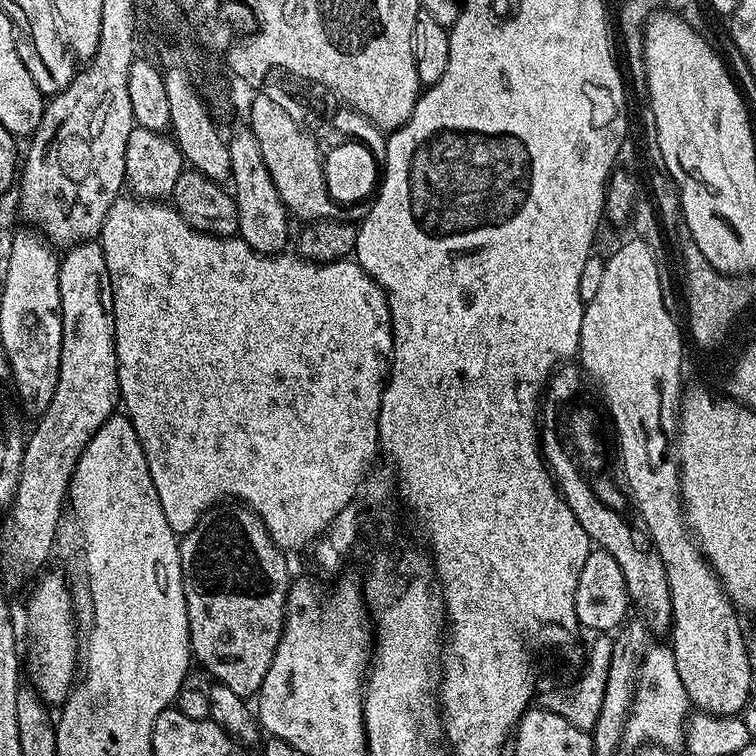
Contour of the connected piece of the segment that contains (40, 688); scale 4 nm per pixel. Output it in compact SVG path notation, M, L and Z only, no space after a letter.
M56 572L43 576L35 581L36 589L28 600L28 632L32 635L32 641L28 644L28 652L26 648L26 672L27 675L28 672L32 675L30 684L36 695L49 706L60 706L67 700L68 693L78 676L78 621L74 615L69 581L65 577L63 580Z

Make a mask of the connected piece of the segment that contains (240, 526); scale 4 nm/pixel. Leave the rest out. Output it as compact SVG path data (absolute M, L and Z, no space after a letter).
M221 502L209 508L200 516L200 521L189 532L183 533L179 546L180 561L182 562L182 586L186 594L186 614L188 615L188 642L195 663L197 660L213 676L211 679L215 683L230 686L230 690L234 690L234 694L245 698L255 697L266 678L266 670L270 670L270 662L274 662L274 650L278 650L278 642L282 638L284 629L284 607L288 601L290 587L288 564L284 561L285 553L272 541L266 526L258 518L258 514L240 502Z

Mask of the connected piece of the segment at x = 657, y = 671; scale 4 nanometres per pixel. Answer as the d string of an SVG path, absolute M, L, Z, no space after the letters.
M649 647L641 660L631 714L624 727L623 747L635 750L646 744L657 744L663 748L679 749L684 743L684 727L689 712L688 695L678 675L671 647Z

